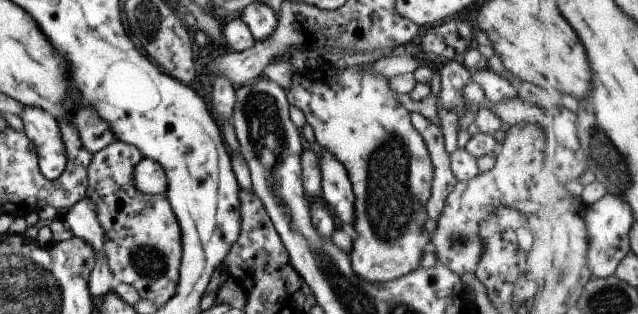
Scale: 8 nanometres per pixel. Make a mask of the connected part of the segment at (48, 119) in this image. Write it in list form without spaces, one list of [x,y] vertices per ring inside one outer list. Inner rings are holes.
[[[23,106],[21,118],[24,122],[24,133],[38,152],[41,174],[48,181],[61,178],[67,166],[67,155],[57,120],[47,111],[28,106]]]

